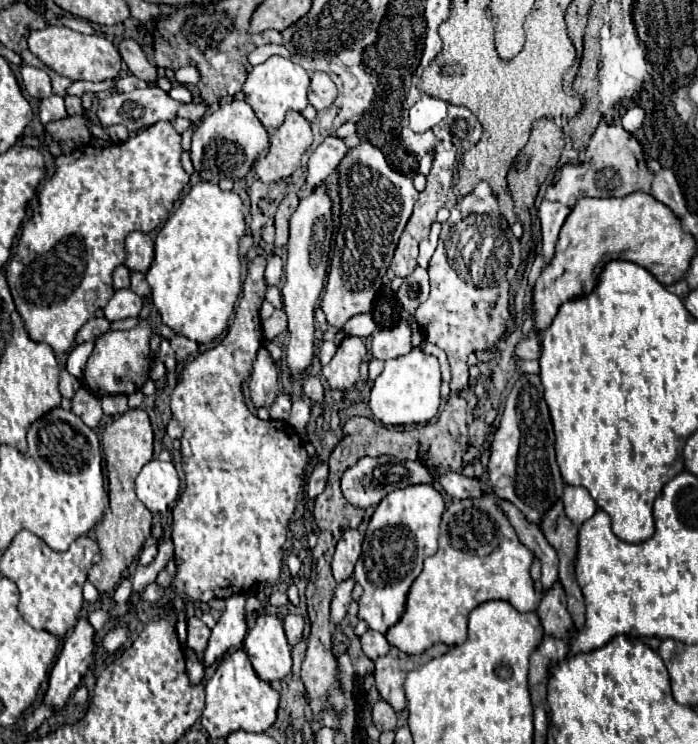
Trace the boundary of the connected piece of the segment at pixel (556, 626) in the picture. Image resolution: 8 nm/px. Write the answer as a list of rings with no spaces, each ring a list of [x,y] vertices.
[[[555,582],[541,598],[537,614],[541,618],[541,624],[545,628],[545,634],[565,638],[567,630],[573,630],[573,620],[567,612],[567,596],[563,592],[563,586]]]

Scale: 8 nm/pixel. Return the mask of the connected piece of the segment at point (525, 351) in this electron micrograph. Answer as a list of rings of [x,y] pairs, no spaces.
[[[523,338],[517,348],[515,348],[517,356],[523,358],[523,360],[537,360],[541,356],[541,338]]]

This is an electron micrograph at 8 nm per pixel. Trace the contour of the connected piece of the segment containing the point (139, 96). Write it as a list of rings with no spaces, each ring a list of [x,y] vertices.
[[[153,84],[145,90],[111,92],[99,100],[97,116],[103,126],[123,124],[131,132],[139,132],[159,120],[173,120],[179,106],[177,100]]]

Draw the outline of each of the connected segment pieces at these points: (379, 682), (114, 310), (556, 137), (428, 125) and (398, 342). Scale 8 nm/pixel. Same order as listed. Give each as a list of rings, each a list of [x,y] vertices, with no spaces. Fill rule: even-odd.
[[[391,648],[389,654],[375,660],[375,686],[385,702],[393,706],[395,712],[401,712],[407,706],[403,682],[407,672],[413,668],[413,658],[401,654],[397,648]]]
[[[117,290],[115,296],[103,308],[103,312],[109,322],[117,322],[117,320],[137,316],[141,308],[143,308],[143,300],[133,290]]]
[[[543,118],[543,120],[535,122],[527,146],[517,154],[515,162],[513,162],[513,166],[511,166],[511,170],[508,171],[507,182],[511,196],[513,196],[513,202],[515,203],[515,214],[517,214],[519,222],[521,222],[523,228],[525,228],[525,234],[523,234],[523,238],[521,238],[523,246],[529,246],[529,242],[531,242],[531,236],[527,236],[527,234],[531,234],[531,232],[529,232],[529,224],[531,224],[529,212],[537,212],[534,206],[535,196],[537,196],[539,186],[543,184],[543,180],[549,176],[551,168],[557,166],[559,154],[561,154],[563,146],[565,146],[565,142],[563,142],[563,132],[561,132],[561,128],[559,128],[553,120],[545,120],[545,118]]]
[[[423,94],[409,110],[409,128],[413,132],[431,130],[447,116],[447,102]]]
[[[409,316],[407,320],[399,322],[395,328],[389,330],[379,330],[373,334],[373,342],[371,342],[371,352],[373,358],[385,362],[403,354],[409,354],[413,350],[411,346],[411,326],[417,320],[413,316]]]

